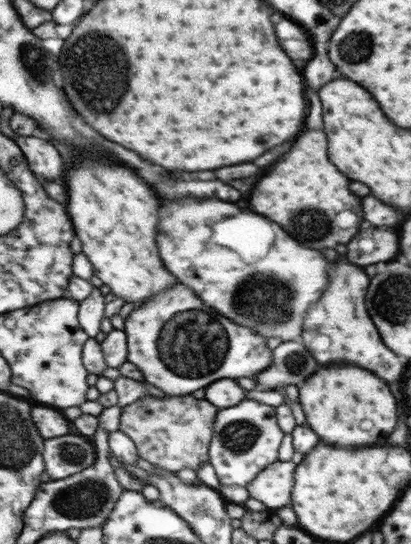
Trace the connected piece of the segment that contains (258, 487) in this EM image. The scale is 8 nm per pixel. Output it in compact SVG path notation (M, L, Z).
M292 461L272 462L246 486L248 497L264 504L267 509L283 508L292 504L296 464Z

